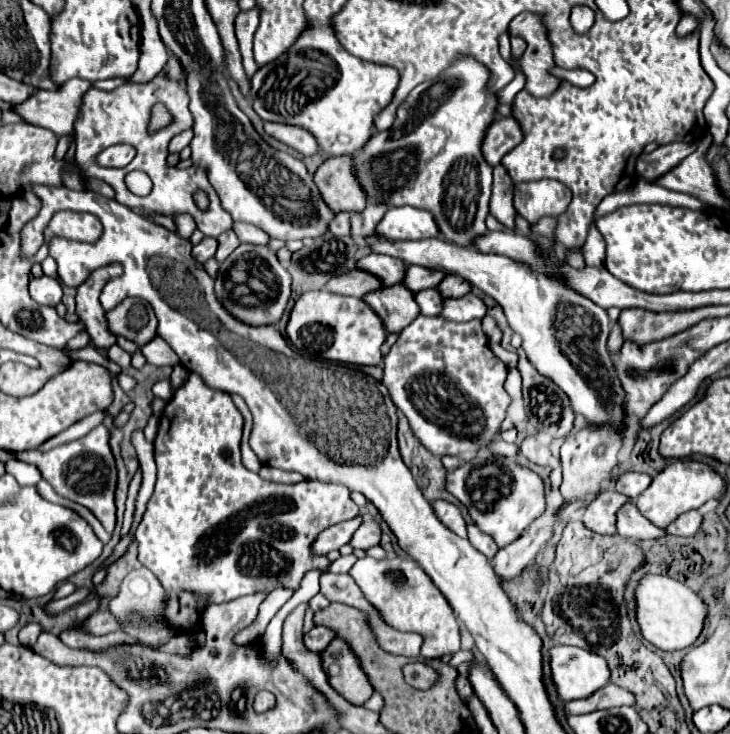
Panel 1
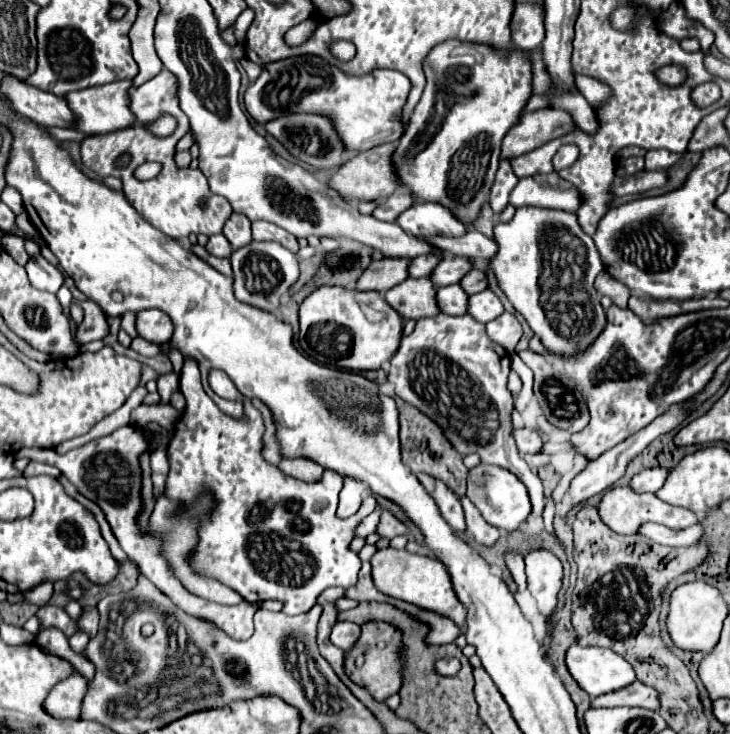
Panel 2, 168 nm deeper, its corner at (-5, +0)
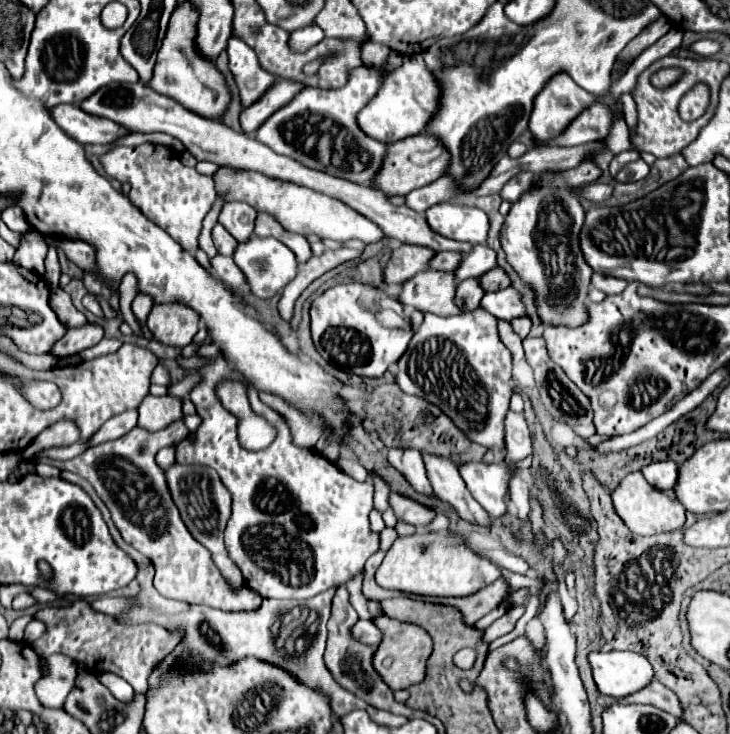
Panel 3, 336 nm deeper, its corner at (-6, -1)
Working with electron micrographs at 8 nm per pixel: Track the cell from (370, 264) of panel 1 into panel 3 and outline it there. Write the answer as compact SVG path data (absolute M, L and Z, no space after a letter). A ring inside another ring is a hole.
M438 252L430 260L428 268L442 270L442 272L452 272L452 270L456 270L456 266L458 266L460 260L462 260L462 254L458 254L458 252Z

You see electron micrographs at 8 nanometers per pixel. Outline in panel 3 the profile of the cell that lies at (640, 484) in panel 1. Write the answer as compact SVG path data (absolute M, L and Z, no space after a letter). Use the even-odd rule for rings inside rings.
M654 462L642 468L644 478L650 486L658 490L670 490L678 480L678 464L676 462Z

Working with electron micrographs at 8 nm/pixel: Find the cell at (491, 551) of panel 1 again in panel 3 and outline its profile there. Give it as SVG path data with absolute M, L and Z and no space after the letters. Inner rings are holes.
M424 454L422 458L426 462L426 472L430 474L430 484L434 486L434 492L438 494L438 498L454 506L456 514L462 520L488 528L492 520L486 514L486 510L466 490L462 476L458 476L460 474L458 468L448 458L438 458L430 454Z

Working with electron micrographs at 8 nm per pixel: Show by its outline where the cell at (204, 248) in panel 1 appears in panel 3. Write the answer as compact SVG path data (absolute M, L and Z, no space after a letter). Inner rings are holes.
M220 224L214 226L214 230L212 230L212 240L214 240L214 246L216 246L218 254L222 254L222 256L232 256L234 250L236 250L236 246L238 246L238 242L236 242L236 240L224 230L224 226L220 226Z

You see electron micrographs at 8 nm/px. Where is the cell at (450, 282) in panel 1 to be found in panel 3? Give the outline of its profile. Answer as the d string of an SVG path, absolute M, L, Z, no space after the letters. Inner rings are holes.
M500 268L488 270L486 274L482 274L482 276L478 278L478 282L480 282L480 286L482 286L486 292L490 292L490 290L502 290L502 288L510 286L508 276L506 276L504 270L500 270Z

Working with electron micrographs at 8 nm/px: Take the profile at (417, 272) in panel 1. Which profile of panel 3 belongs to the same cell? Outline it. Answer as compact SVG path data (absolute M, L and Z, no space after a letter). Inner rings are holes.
M478 244L470 254L462 258L458 268L454 270L456 280L466 280L466 278L478 278L480 274L492 270L496 266L496 254L484 244Z

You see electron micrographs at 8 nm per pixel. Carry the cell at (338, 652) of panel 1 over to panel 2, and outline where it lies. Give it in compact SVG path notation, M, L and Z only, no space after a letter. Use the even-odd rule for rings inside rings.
M369 621L361 625L359 641L349 649L345 659L347 675L361 687L365 687L377 701L385 701L389 695L397 693L403 683L403 633L385 621Z

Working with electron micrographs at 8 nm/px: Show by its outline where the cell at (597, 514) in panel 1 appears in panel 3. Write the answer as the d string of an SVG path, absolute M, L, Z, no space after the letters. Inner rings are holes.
M632 472L628 474L620 486L612 492L612 504L616 514L622 518L626 528L638 536L652 536L668 530L678 530L686 522L686 510L684 506L676 500L672 490L654 490L644 478L642 472Z

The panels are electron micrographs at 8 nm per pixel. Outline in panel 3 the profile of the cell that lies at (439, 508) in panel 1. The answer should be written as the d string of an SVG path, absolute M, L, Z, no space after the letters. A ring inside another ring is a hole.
M390 448L388 450L388 462L390 466L394 466L404 478L406 482L424 496L436 498L432 484L426 476L426 468L424 468L424 460L422 454L418 454L418 450L400 450L400 448Z

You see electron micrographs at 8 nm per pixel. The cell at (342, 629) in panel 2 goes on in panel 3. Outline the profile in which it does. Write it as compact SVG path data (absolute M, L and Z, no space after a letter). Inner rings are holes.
M358 620L350 628L350 634L352 634L354 640L358 640L358 642L362 642L366 646L372 646L372 648L376 648L378 642L380 642L380 638L382 638L380 632L378 632L378 628L372 624L372 620Z

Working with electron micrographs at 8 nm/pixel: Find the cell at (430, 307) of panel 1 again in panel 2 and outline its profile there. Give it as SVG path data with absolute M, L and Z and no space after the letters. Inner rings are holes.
M449 285L437 289L437 303L447 315L465 315L467 313L469 295L461 289L461 285Z

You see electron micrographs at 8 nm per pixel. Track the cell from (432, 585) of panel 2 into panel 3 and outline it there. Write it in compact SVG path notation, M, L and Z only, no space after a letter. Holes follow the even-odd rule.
M424 532L396 538L396 542L386 552L376 572L376 582L382 588L418 596L444 596L444 598L472 596L478 590L490 586L498 578L500 568L468 550L466 542L460 536L438 536Z

